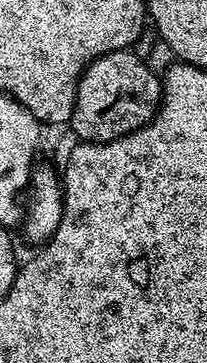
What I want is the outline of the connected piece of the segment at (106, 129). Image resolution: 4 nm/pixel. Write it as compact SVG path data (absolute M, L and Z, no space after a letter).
M126 49L100 55L81 74L75 97L71 128L78 140L86 143L109 143L112 139L138 131L152 121L161 105L163 79L136 55Z

